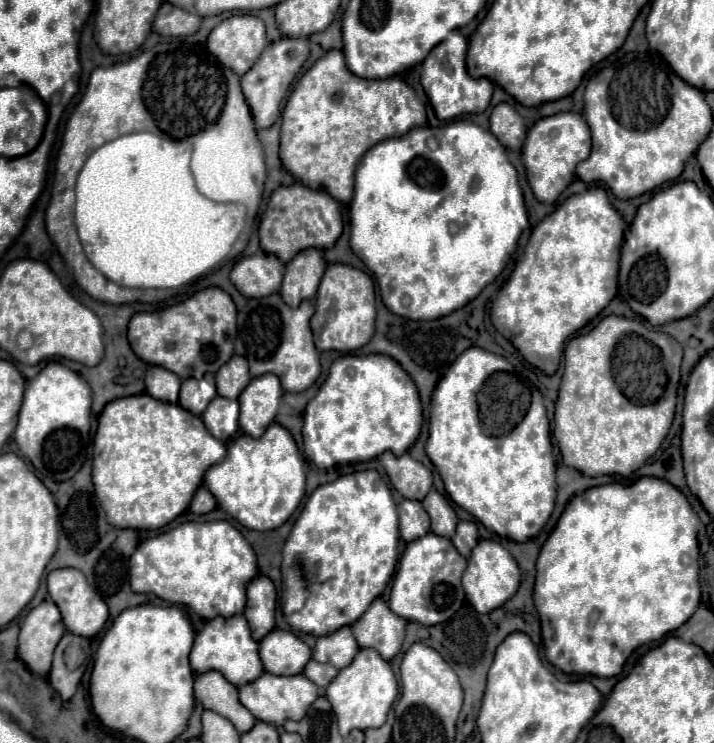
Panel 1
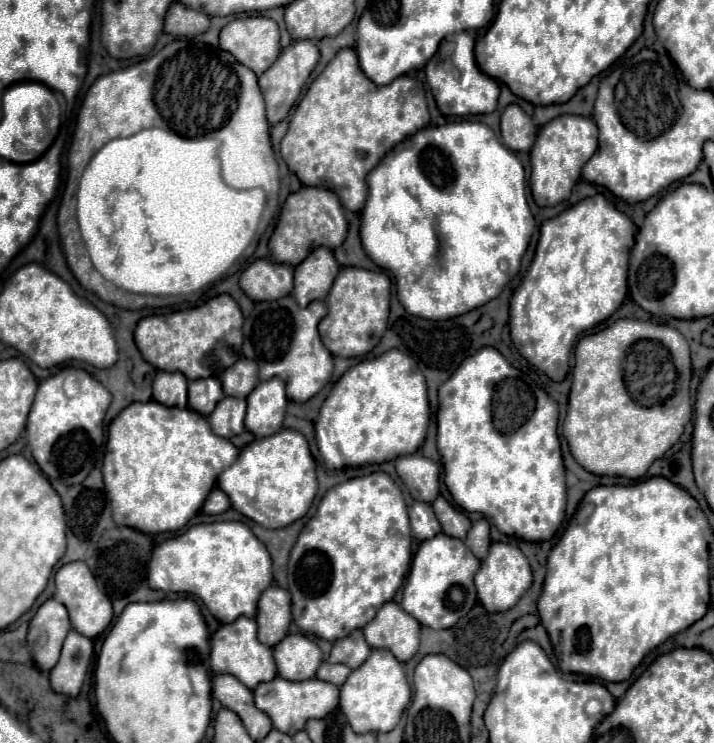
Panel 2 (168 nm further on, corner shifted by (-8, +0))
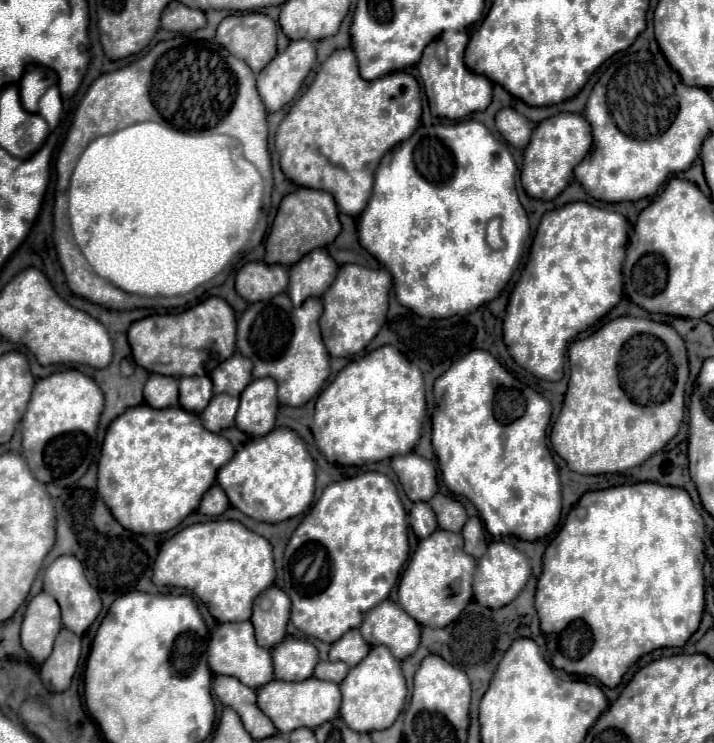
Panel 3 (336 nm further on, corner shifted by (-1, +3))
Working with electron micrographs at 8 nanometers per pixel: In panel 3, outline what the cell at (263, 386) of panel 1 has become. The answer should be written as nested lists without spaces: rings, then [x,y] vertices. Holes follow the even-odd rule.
[[[272,378],[252,380],[240,394],[236,427],[252,436],[264,436],[274,428],[276,412],[276,382]]]

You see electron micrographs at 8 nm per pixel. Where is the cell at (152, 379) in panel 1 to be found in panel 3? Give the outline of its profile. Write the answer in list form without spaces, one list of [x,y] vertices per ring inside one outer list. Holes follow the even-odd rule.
[[[150,374],[144,386],[144,400],[152,408],[178,406],[178,380],[174,376]]]

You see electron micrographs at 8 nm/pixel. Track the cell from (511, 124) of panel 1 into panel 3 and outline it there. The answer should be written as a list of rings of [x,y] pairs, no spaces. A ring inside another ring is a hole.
[[[502,108],[496,114],[496,128],[508,144],[512,144],[514,148],[526,148],[530,134],[534,130],[534,122],[530,122],[514,108]]]

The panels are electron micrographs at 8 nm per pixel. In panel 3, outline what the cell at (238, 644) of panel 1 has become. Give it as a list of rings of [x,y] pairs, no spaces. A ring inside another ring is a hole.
[[[250,620],[218,624],[218,628],[212,632],[210,644],[208,644],[208,666],[214,674],[236,676],[242,684],[248,684],[248,688],[254,688],[254,690],[268,684],[274,678],[270,650],[264,650],[256,644],[254,628],[252,628]]]

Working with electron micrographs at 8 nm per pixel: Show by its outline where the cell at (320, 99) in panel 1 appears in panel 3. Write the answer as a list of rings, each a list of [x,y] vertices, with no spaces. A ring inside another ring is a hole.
[[[352,48],[334,50],[334,52],[326,58],[326,62],[320,66],[320,70],[318,70],[314,82],[308,86],[308,90],[294,102],[294,106],[290,108],[290,112],[286,114],[286,118],[282,120],[282,124],[280,124],[278,132],[276,132],[276,150],[278,150],[278,154],[280,154],[282,172],[284,172],[294,184],[298,184],[298,186],[306,186],[306,188],[316,188],[316,190],[330,192],[330,194],[334,196],[334,200],[336,200],[336,204],[338,204],[338,210],[340,210],[342,214],[358,216],[358,214],[364,210],[364,206],[366,206],[366,202],[368,202],[368,198],[370,198],[370,192],[372,192],[372,174],[374,174],[374,170],[376,170],[380,158],[382,158],[394,144],[398,144],[398,142],[402,142],[402,140],[406,140],[408,136],[412,136],[412,132],[418,128],[418,122],[420,122],[420,116],[422,116],[421,97],[421,87],[418,86],[418,82],[416,82],[414,76],[410,76],[410,74],[406,74],[406,72],[392,72],[392,74],[386,74],[386,76],[382,76],[382,78],[378,78],[378,80],[368,82],[368,80],[364,80],[364,78],[358,74],[358,64],[356,64],[356,56],[354,56]]]

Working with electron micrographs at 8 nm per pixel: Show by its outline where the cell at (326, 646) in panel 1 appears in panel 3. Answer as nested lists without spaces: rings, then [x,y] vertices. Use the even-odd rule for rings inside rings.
[[[354,628],[332,644],[328,660],[332,662],[340,660],[348,666],[356,666],[368,654],[368,650],[370,650],[370,644],[360,636],[360,630]]]

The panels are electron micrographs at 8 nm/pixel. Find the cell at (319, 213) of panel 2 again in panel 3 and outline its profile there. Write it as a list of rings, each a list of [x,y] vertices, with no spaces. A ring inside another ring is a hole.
[[[298,188],[290,194],[286,194],[280,202],[270,236],[266,240],[264,262],[292,266],[310,250],[326,248],[328,244],[332,244],[334,238],[338,236],[338,232],[340,232],[340,222],[338,222],[338,208],[336,208],[334,198],[322,190]]]

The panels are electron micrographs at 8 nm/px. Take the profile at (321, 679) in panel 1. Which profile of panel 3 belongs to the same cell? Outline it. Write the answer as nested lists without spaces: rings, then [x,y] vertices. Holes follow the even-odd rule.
[[[318,662],[314,668],[314,676],[318,680],[330,680],[330,682],[342,682],[348,674],[348,666],[344,662]]]

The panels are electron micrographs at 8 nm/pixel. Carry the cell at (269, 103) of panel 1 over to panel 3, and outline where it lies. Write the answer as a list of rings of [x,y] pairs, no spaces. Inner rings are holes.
[[[294,40],[284,52],[274,56],[272,64],[256,76],[258,94],[266,112],[278,112],[296,96],[314,62],[316,50],[308,40]]]

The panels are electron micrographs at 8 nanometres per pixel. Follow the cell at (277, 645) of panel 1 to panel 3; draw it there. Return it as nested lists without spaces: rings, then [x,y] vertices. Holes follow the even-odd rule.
[[[286,636],[280,644],[276,644],[276,648],[272,648],[272,662],[274,676],[278,680],[300,682],[312,676],[318,662],[318,650],[306,640]]]

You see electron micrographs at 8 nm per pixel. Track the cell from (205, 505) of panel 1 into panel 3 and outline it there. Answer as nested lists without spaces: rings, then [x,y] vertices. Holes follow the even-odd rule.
[[[214,484],[214,486],[204,494],[198,512],[200,512],[200,514],[206,514],[206,516],[218,516],[218,514],[222,514],[228,506],[230,506],[228,496],[224,494],[224,490],[222,490],[218,484]]]

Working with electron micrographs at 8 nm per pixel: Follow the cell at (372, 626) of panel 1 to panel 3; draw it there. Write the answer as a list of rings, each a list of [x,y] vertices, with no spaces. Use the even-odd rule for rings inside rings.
[[[384,600],[366,612],[360,632],[370,646],[384,644],[398,660],[410,656],[420,642],[420,624],[392,600]]]

